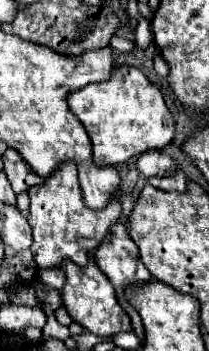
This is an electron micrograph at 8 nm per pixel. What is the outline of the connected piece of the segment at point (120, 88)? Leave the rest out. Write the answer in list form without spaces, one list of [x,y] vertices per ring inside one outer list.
[[[117,65],[107,81],[89,83],[67,95],[71,111],[79,117],[93,143],[93,163],[97,167],[125,163],[133,155],[161,149],[171,143],[175,121],[163,101],[161,91],[137,69]]]

